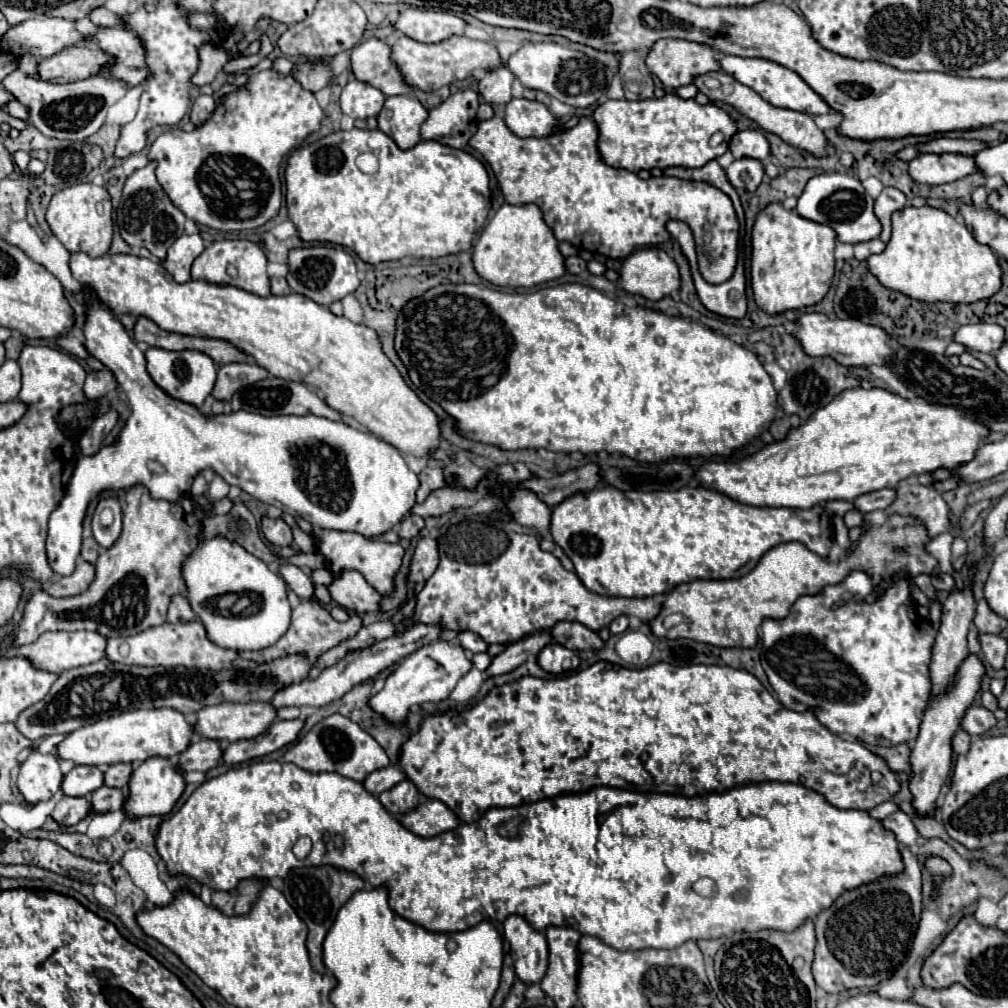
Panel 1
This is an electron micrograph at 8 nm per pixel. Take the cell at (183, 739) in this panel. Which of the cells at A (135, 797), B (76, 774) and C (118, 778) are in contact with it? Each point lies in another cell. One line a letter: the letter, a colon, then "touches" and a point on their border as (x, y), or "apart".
A: touches (151, 757)
B: touches (90, 764)
C: touches (119, 762)

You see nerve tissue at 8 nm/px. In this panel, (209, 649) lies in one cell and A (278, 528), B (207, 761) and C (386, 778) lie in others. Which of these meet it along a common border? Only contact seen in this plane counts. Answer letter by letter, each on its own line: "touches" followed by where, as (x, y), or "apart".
A: apart
B: apart
C: apart

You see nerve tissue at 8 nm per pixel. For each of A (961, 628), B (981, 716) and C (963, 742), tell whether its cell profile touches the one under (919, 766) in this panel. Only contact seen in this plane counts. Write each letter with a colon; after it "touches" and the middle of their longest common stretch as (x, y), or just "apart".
A: touches (953, 679)
B: touches (964, 714)
C: touches (950, 742)

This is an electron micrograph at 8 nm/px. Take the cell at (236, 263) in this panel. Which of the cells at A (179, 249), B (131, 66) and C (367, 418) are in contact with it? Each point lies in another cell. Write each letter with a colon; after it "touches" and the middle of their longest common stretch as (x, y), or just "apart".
A: touches (194, 260)
B: apart
C: touches (232, 286)

